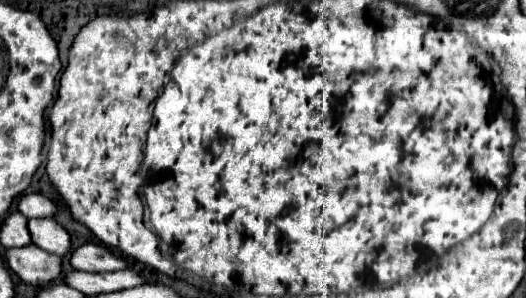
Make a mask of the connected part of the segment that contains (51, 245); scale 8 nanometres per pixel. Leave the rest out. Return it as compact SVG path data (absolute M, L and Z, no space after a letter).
M34 218L28 220L28 230L32 234L32 242L56 256L66 256L70 250L68 232L54 218Z

